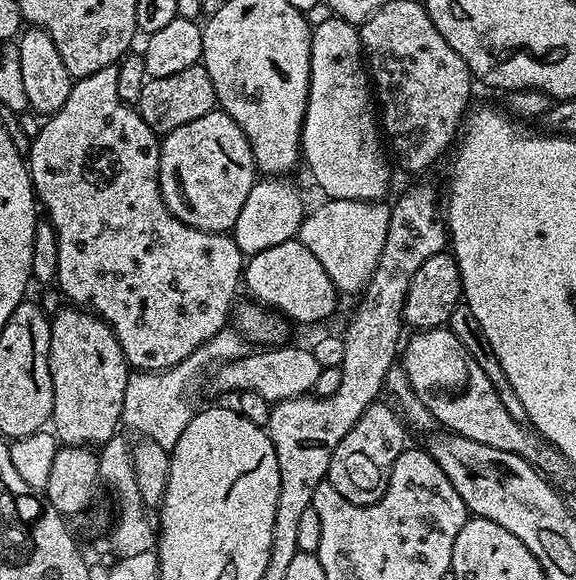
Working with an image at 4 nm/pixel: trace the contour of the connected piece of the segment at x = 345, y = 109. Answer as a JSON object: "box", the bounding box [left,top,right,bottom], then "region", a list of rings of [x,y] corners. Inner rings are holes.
{"box":[300,16,393,201],"region":[[[329,16],[329,20],[312,28],[308,105],[300,139],[302,160],[305,165],[308,163],[325,197],[383,201],[392,180],[393,165],[386,155],[378,127],[374,92],[360,47],[360,29],[341,16]]]}

